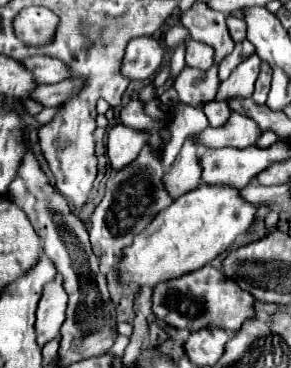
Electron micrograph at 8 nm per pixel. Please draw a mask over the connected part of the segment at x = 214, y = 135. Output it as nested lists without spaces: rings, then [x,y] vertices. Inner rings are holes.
[[[232,113],[230,119],[222,127],[206,127],[194,139],[204,149],[218,149],[218,147],[234,147],[244,149],[246,145],[254,145],[260,135],[258,125],[248,117],[240,117]]]

